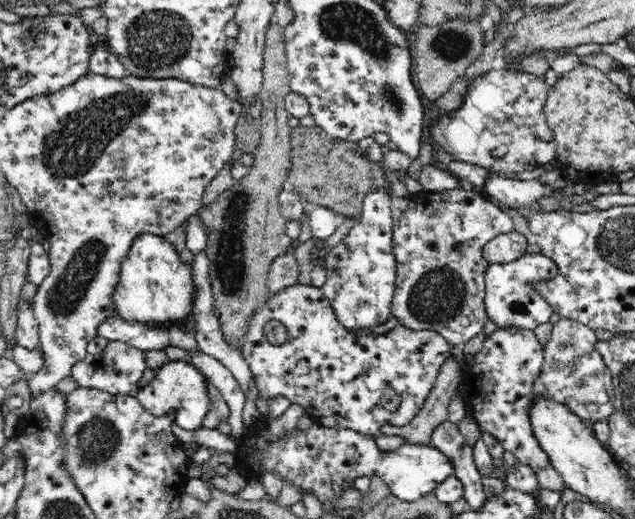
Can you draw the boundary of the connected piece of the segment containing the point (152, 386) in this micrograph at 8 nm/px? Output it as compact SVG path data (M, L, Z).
M168 360L156 369L156 376L148 383L148 386L136 391L134 396L139 400L142 408L145 408L150 414L154 416L171 415L174 423L182 427L182 429L186 429L186 431L198 431L198 429L202 429L202 421L210 410L209 387L207 387L205 375L190 361Z

